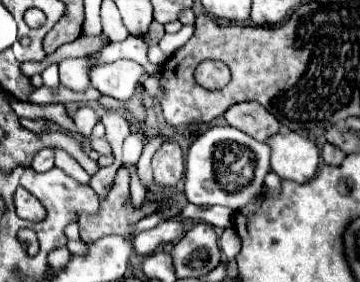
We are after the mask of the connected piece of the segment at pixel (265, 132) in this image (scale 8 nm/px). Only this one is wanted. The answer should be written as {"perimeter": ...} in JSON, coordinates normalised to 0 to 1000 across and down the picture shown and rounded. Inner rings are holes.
{"perimeter":[[[681,358],[636,379],[625,394],[625,429],[714,500],[736,500],[742,486],[775,472],[781,450],[775,429],[714,358]]]}

